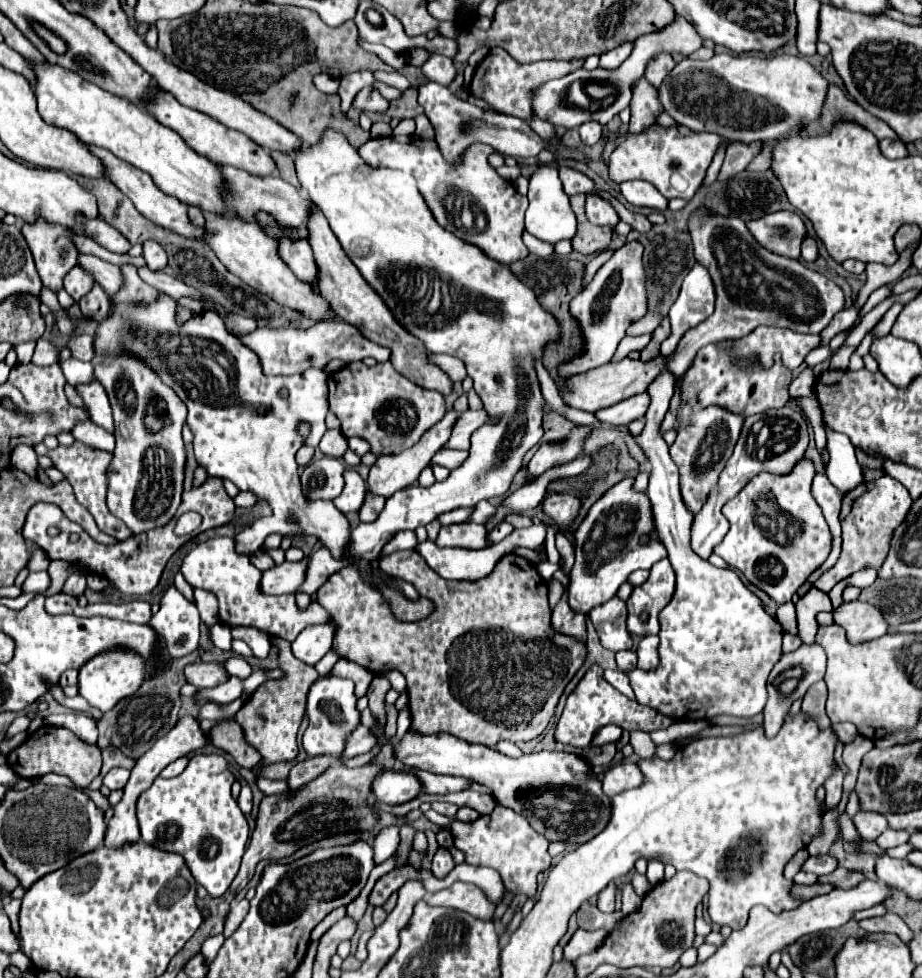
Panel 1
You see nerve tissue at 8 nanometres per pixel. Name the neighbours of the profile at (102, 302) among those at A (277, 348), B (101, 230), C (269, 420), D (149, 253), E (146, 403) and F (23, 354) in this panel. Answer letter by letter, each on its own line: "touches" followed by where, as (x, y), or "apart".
A: apart
B: apart
C: touches (111, 304)
D: apart
E: apart
F: apart

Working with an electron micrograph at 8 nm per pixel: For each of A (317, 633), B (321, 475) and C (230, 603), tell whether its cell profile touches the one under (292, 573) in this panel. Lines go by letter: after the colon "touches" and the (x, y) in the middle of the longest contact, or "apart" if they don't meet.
A: apart
B: apart
C: touches (267, 592)

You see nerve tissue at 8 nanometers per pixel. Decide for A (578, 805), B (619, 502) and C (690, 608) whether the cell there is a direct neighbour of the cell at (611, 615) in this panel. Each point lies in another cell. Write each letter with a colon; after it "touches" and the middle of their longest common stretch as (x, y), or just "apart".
A: apart
B: touches (600, 603)
C: apart

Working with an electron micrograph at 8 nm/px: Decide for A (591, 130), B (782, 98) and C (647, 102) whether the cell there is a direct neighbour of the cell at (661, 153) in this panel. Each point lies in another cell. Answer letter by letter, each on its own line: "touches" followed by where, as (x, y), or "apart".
A: apart
B: touches (715, 150)
C: touches (643, 130)

